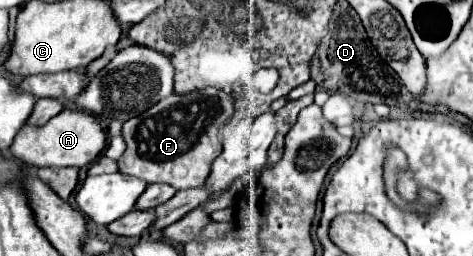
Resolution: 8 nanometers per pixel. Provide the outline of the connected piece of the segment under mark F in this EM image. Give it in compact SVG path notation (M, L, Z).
M205 87L183 95L171 93L169 97L163 97L145 113L123 125L127 151L119 159L119 171L149 183L169 183L179 191L205 183L211 173L211 163L223 151L219 131L231 121L233 113L233 95L217 87Z

